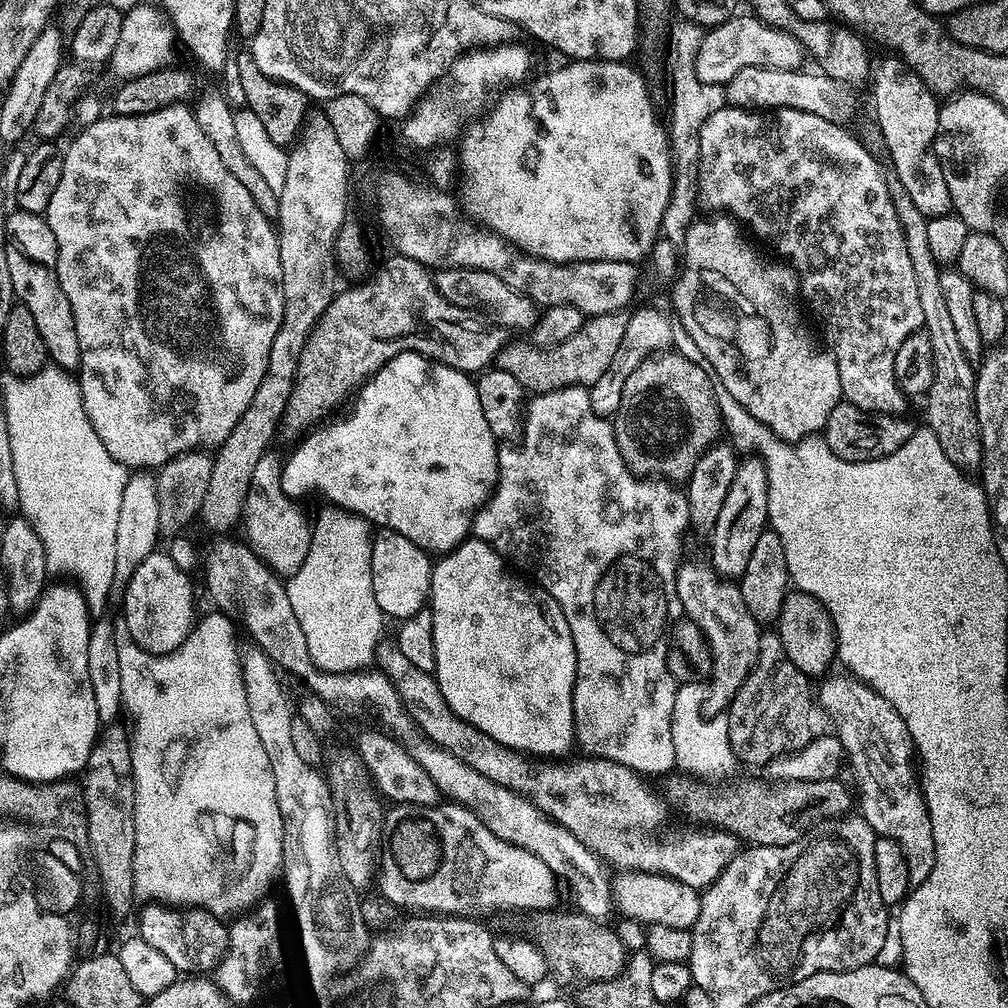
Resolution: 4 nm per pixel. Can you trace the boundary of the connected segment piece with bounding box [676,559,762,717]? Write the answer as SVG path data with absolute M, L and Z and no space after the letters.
M685 559L676 569L676 589L683 615L692 620L706 634L712 648L710 690L701 701L702 713L721 715L742 686L745 675L756 665L761 625L752 616L740 593L739 583L725 578L711 563Z

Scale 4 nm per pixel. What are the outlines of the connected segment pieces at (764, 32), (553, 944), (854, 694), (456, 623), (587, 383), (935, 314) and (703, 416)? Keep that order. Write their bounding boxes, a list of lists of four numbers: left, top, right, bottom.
[[697,14,806,85],[534,910,630,985],[819,670,934,885],[430,538,576,758],[494,310,629,394],[894,190,982,470],[611,351,722,482]]

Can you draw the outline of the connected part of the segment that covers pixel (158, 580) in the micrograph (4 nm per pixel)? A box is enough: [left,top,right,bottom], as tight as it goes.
[123,551,198,656]

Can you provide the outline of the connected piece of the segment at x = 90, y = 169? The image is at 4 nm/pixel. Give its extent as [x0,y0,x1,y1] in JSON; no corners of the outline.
[46,102,284,470]

